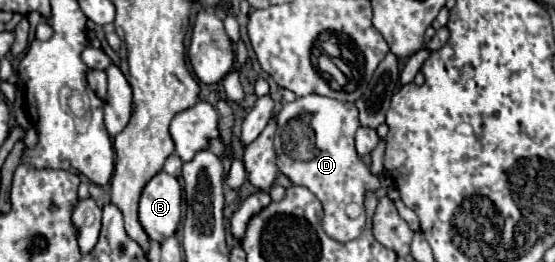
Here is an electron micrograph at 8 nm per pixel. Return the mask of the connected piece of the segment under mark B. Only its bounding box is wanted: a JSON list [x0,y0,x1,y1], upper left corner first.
[138,170,182,242]

